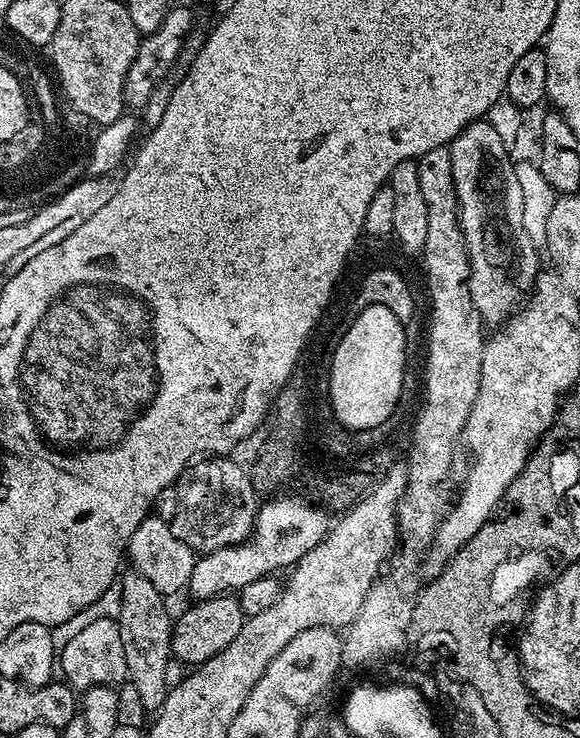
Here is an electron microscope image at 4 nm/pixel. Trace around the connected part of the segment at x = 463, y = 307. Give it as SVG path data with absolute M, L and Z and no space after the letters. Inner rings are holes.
M445 146L435 148L426 154L422 154L420 159L416 161L418 166L418 182L422 182L422 194L426 197L426 214L428 221L426 222L426 246L422 253L424 259L424 268L428 271L428 288L432 291L432 324L430 326L430 334L427 333L427 356L424 367L424 398L426 394L426 402L423 404L420 414L414 424L412 432L412 444L410 446L410 454L408 456L408 464L406 463L406 471L408 473L408 482L404 488L403 498L399 502L399 510L397 512L397 527L401 535L407 534L406 542L414 550L425 551L436 536L436 530L440 521L442 521L455 504L458 495L458 484L452 480L448 480L450 476L450 468L454 458L454 446L457 447L461 427L465 424L466 418L469 416L469 410L472 408L472 396L462 388L475 386L480 382L480 362L481 354L484 351L486 343L486 334L483 334L484 324L479 314L476 313L474 302L470 298L470 290L468 289L468 248L464 245L464 235L460 231L460 214L456 210L456 191L454 190L454 178L452 177L452 150L451 147Z

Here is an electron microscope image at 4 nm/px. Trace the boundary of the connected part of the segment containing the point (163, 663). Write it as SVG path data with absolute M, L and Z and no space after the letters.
M135 570L125 571L119 577L122 584L121 612L118 617L120 633L122 634L122 650L126 650L127 683L138 690L142 698L142 706L146 710L155 710L162 706L170 687L168 680L168 660L172 655L172 625L173 613L168 613L165 593L158 590L158 586L142 578L142 574Z

